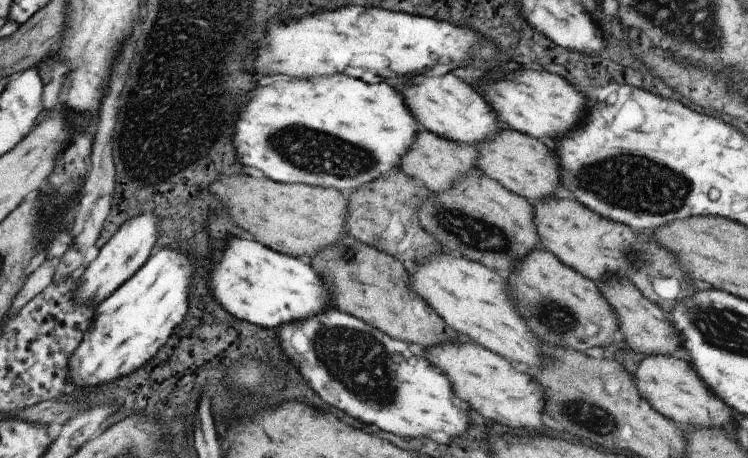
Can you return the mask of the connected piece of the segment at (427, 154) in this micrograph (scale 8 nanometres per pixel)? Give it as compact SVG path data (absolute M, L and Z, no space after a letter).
M424 129L415 141L412 141L410 150L400 159L398 170L406 177L413 178L424 185L429 192L439 193L452 185L460 177L466 177L472 169L476 169L475 160L478 151L475 145L454 142L429 130Z

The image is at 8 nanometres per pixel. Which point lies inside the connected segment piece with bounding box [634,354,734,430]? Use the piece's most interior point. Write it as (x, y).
(669, 384)

